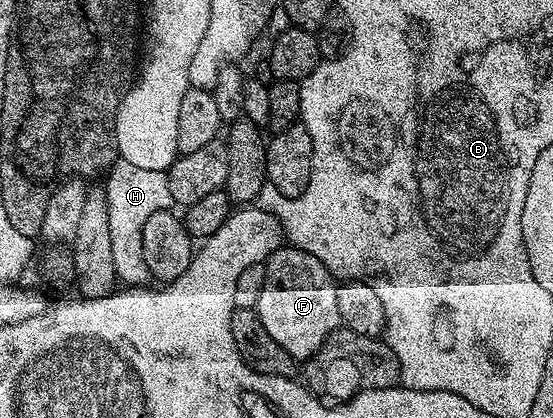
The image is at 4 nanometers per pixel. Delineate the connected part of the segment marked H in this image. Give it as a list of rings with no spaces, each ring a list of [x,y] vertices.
[[[118,160],[108,170],[109,178],[103,182],[107,199],[107,219],[110,223],[111,255],[115,261],[118,282],[125,287],[145,287],[151,278],[147,271],[147,263],[143,263],[143,247],[141,232],[143,223],[155,215],[155,211],[174,208],[168,172],[146,171],[143,167],[135,167],[132,163]]]

